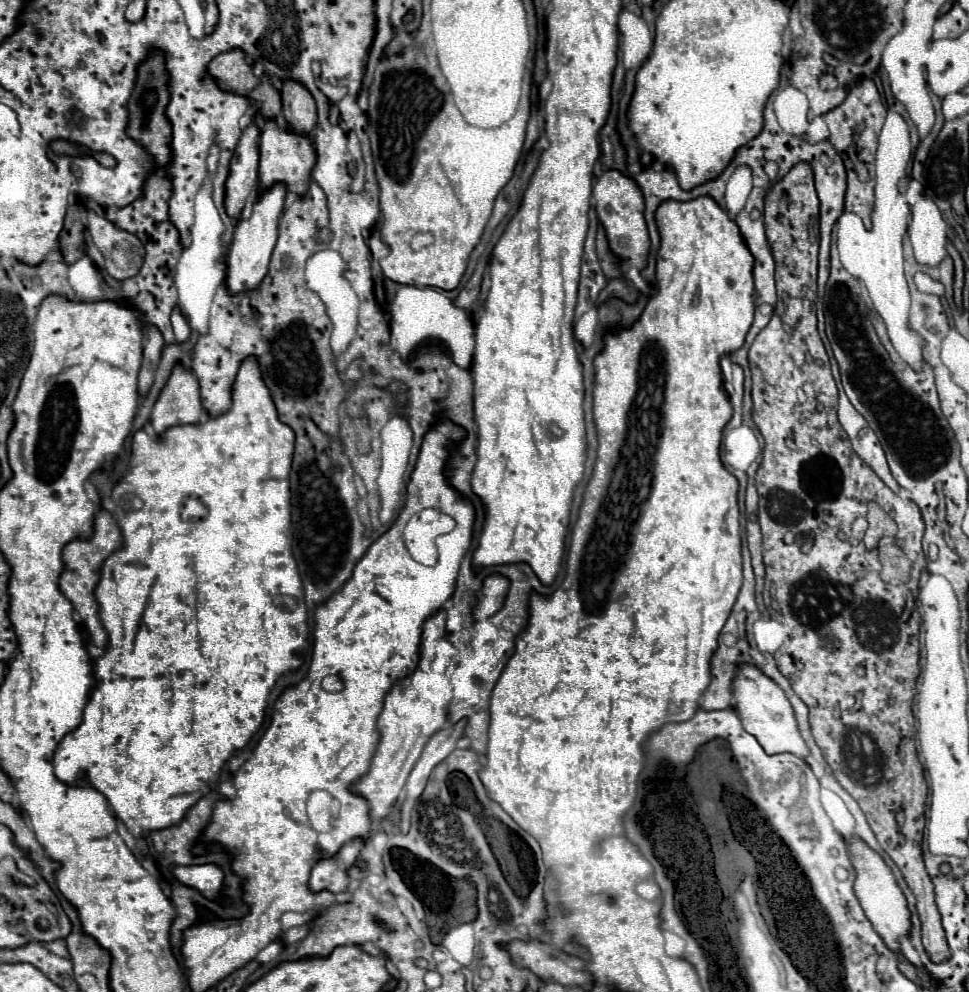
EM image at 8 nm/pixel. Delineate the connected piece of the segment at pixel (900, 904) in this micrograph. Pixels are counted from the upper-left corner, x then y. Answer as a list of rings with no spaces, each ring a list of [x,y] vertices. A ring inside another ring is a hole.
[[[857,837],[847,839],[847,849],[849,849],[849,855],[851,855],[853,867],[857,871],[855,893],[857,893],[857,899],[861,903],[865,915],[873,923],[875,931],[885,939],[887,947],[893,949],[893,951],[901,951],[901,939],[905,939],[909,929],[911,929],[909,909],[907,909],[907,901],[905,901],[903,891],[899,889],[891,869],[881,859],[881,855],[877,855],[873,849],[869,849],[861,839],[857,839]]]

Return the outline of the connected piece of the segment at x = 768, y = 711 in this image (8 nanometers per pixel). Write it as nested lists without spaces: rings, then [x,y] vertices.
[[[739,665],[737,675],[733,677],[733,699],[737,701],[735,709],[739,713],[739,719],[745,727],[745,731],[755,735],[767,753],[789,751],[803,759],[807,757],[809,751],[797,731],[793,707],[789,705],[783,689],[773,679],[765,677],[765,673],[761,673],[761,669],[757,669],[755,665]]]

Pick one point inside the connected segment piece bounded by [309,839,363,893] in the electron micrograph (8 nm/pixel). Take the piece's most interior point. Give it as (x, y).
(331, 874)

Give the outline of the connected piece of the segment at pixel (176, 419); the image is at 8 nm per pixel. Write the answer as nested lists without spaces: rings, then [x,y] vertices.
[[[181,363],[175,365],[151,413],[155,433],[163,433],[173,425],[197,423],[201,419],[201,411],[199,381],[195,373],[185,369]]]

